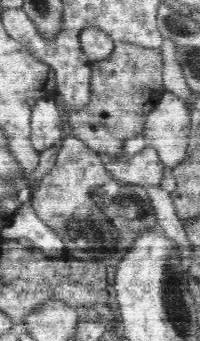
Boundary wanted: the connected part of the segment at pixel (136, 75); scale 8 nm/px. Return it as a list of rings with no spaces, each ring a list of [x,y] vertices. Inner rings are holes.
[[[117,43],[115,50],[108,59],[90,63],[91,72],[91,98],[87,106],[79,111],[72,111],[68,116],[71,125],[71,135],[80,139],[88,148],[96,151],[105,159],[119,159],[123,154],[123,144],[126,139],[131,139],[144,130],[146,118],[154,106],[158,104],[165,92],[163,83],[163,54],[159,48],[143,48],[137,44]]]

